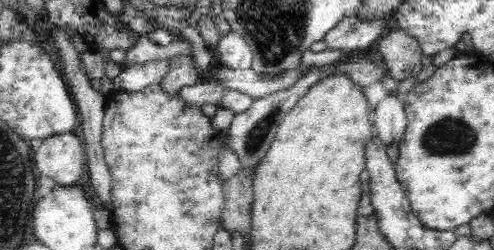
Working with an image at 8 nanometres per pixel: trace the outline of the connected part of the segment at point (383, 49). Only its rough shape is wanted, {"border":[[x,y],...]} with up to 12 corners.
{"border":[[398,25],[375,42],[389,76],[410,78],[425,57],[418,40]]}

